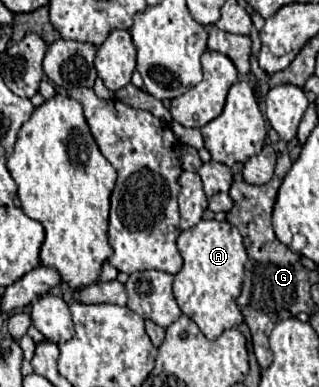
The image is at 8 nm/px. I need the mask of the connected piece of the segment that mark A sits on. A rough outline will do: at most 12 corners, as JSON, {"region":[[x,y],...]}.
{"region":[[229,221],[181,231],[173,295],[207,339],[237,327],[247,263]]}

